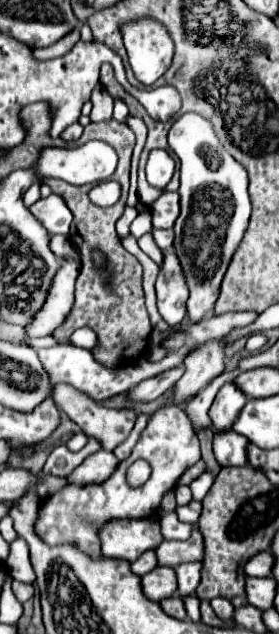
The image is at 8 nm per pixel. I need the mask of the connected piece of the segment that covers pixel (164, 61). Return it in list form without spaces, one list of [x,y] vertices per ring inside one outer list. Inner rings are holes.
[[[152,16],[124,22],[120,28],[132,72],[142,84],[154,84],[174,60],[174,40]]]

